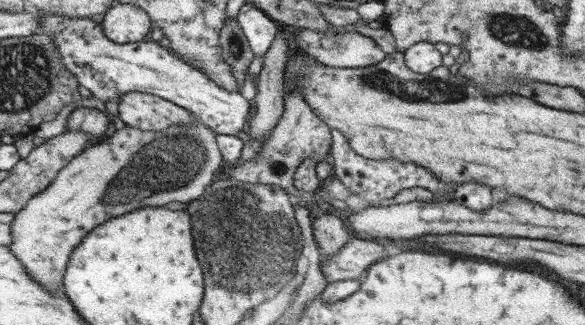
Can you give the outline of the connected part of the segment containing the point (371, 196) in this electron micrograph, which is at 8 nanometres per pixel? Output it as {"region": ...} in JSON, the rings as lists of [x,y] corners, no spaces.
{"region":[[[332,132],[332,134],[331,161],[334,166],[334,176],[338,177],[352,192],[355,192],[355,196],[373,206],[380,204],[386,198],[394,198],[404,188],[420,186],[429,191],[437,190],[439,182],[428,170],[414,166],[414,164],[402,164],[396,158],[394,160],[370,160],[369,157],[356,152],[344,134],[340,132]]]}

